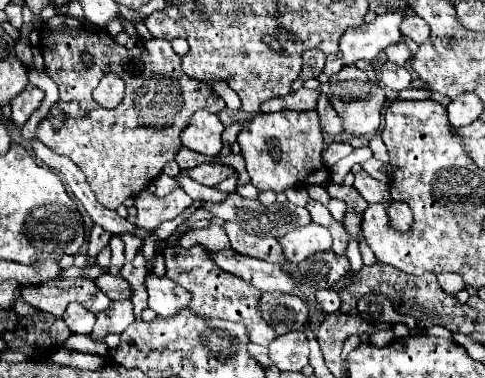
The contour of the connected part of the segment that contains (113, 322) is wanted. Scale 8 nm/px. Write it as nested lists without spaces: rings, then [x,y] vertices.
[[[112,303],[106,311],[98,313],[96,331],[92,331],[92,339],[104,341],[108,333],[122,333],[134,321],[132,303]]]

